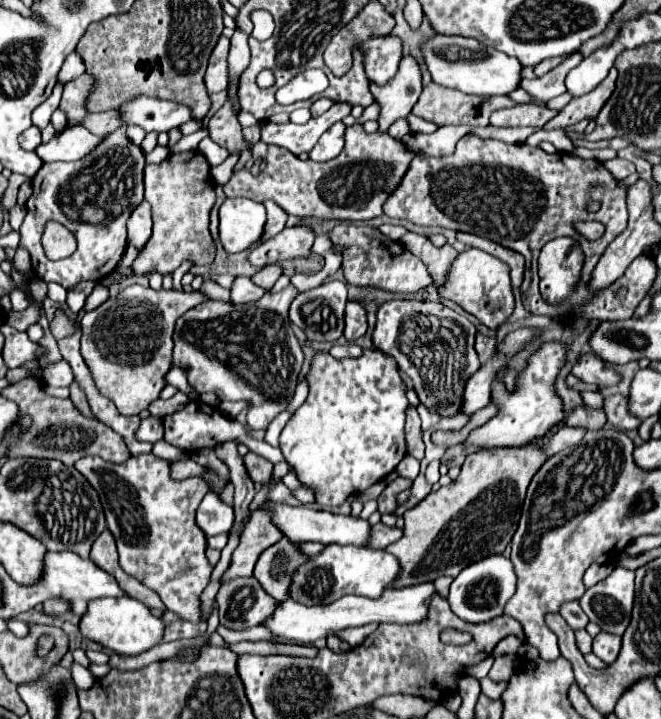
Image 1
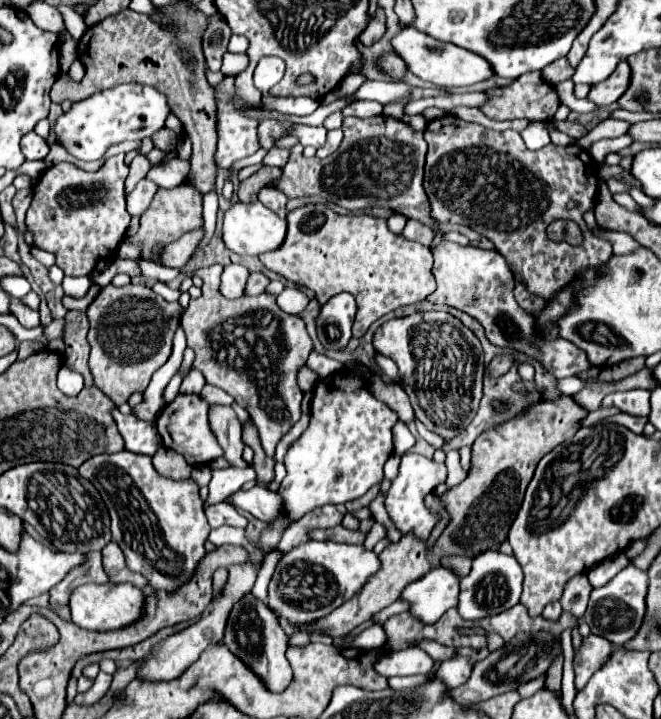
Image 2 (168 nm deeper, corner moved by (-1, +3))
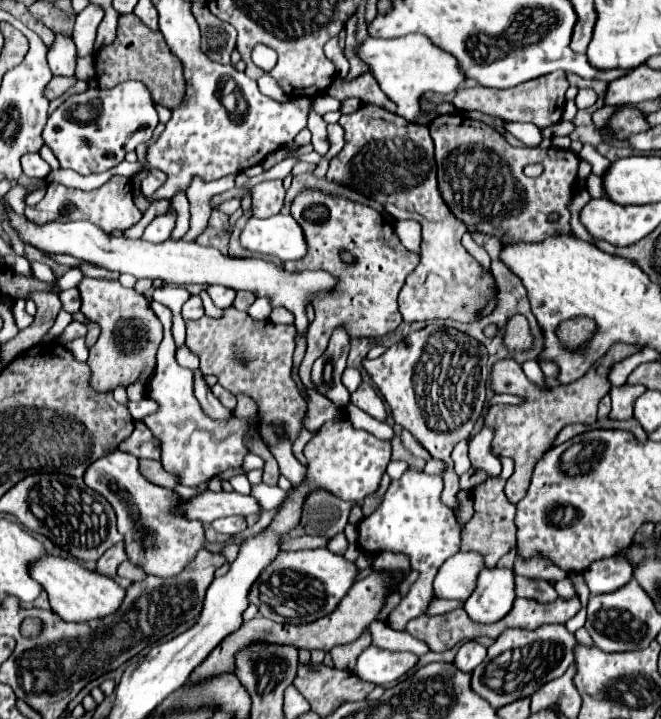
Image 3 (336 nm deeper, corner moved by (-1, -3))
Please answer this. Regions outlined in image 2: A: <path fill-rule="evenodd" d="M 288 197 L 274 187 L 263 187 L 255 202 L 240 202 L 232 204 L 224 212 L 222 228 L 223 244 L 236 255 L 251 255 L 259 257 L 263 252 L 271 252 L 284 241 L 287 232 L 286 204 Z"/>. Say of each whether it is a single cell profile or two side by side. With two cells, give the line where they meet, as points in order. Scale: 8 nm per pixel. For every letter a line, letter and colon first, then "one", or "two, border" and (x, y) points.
A: two, border (258, 199), (265, 207), (284, 218)

